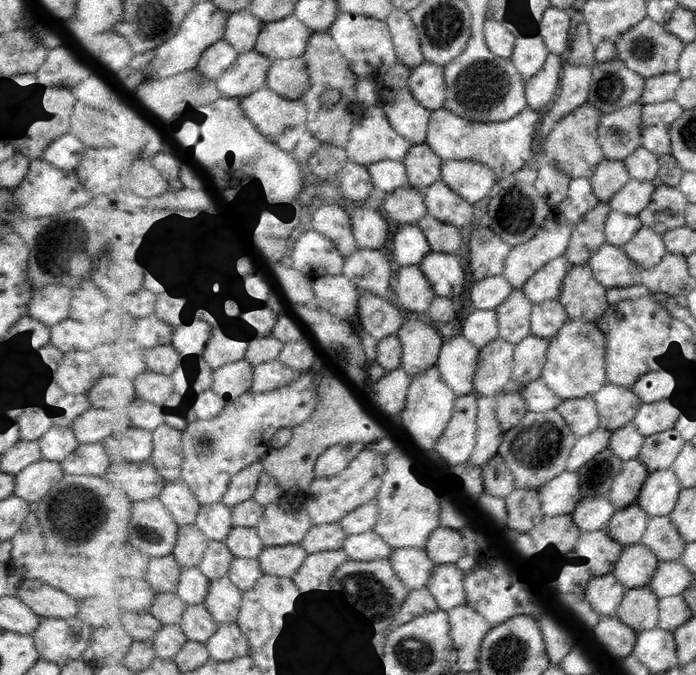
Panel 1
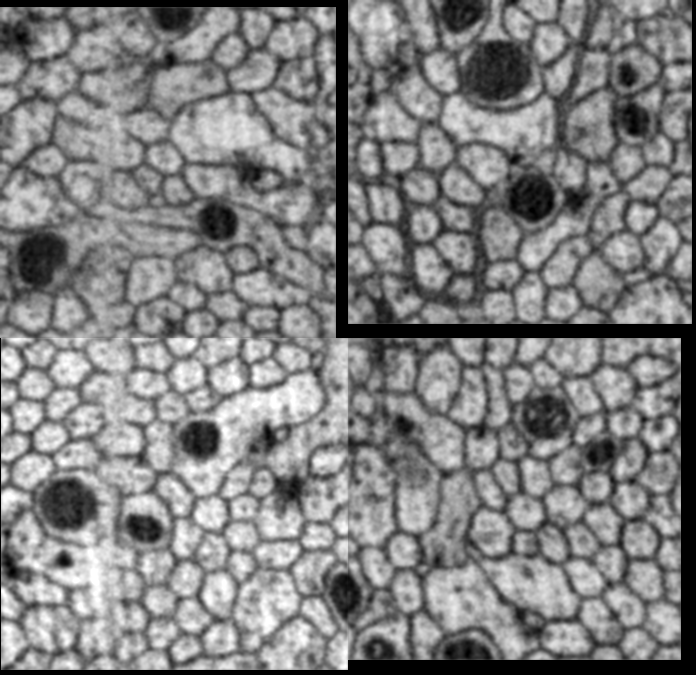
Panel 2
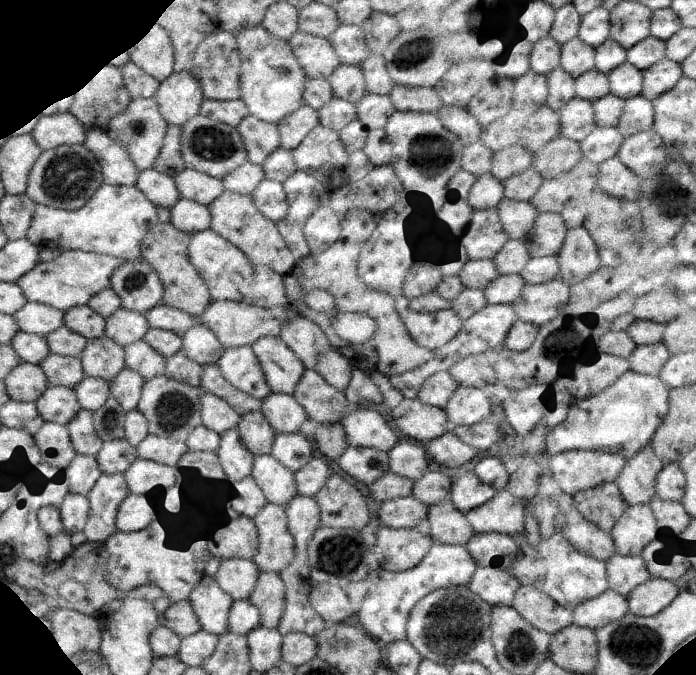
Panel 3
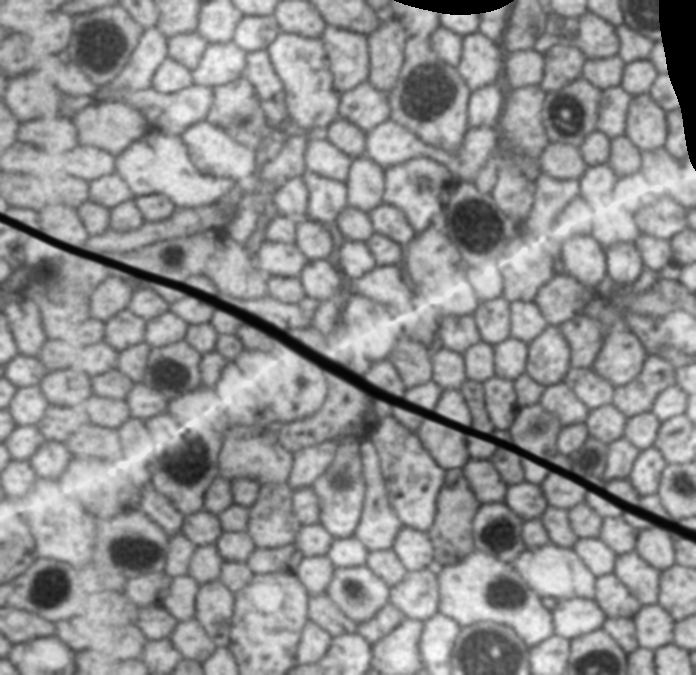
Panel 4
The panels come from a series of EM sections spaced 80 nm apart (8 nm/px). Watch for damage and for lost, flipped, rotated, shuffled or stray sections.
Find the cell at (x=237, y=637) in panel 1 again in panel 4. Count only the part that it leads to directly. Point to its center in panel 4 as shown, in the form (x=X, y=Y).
(x=222, y=670)

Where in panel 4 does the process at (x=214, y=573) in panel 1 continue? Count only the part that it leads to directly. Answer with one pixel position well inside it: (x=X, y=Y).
(x=207, y=565)

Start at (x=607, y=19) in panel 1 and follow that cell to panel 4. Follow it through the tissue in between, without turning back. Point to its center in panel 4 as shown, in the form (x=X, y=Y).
(x=574, y=1)

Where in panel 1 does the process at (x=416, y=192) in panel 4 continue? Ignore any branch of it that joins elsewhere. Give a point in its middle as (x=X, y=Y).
(x=474, y=182)

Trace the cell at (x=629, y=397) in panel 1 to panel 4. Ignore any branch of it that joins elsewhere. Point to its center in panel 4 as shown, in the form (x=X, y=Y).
(x=596, y=391)

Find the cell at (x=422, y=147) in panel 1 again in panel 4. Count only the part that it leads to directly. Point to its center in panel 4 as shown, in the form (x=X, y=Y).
(x=366, y=181)

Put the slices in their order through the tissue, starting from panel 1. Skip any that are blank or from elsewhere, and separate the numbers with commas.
1, 2, 3, 4

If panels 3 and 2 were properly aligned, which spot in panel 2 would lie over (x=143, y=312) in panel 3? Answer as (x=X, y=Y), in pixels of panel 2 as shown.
(x=501, y=511)

